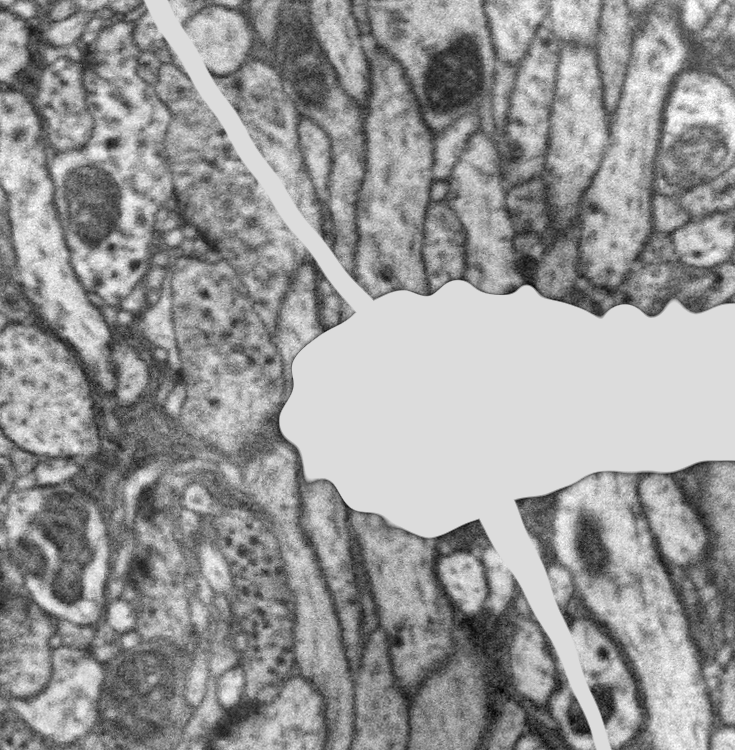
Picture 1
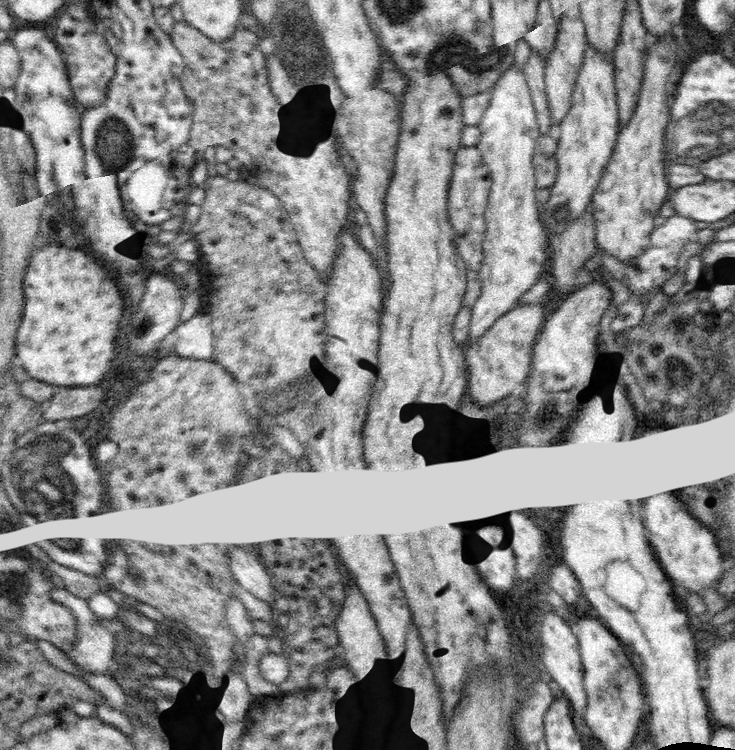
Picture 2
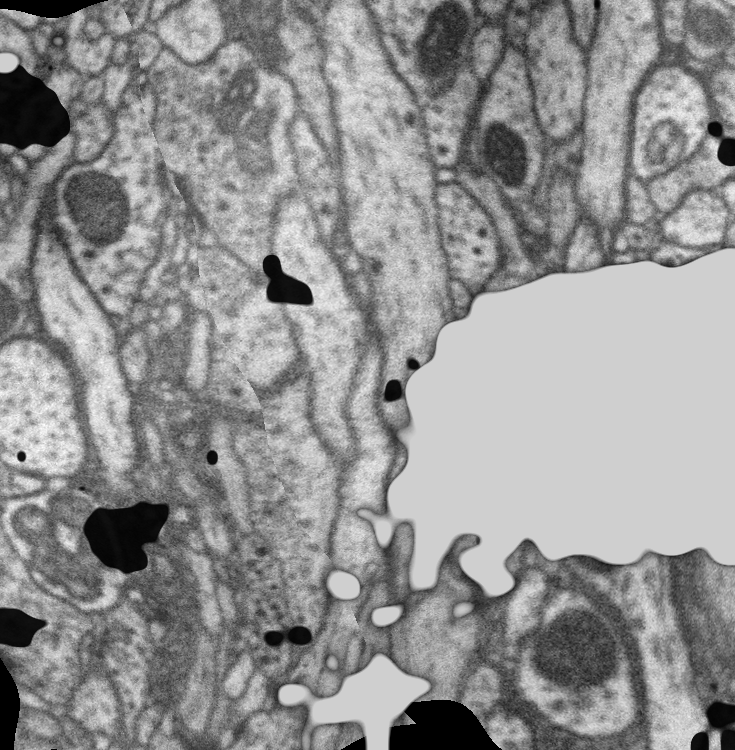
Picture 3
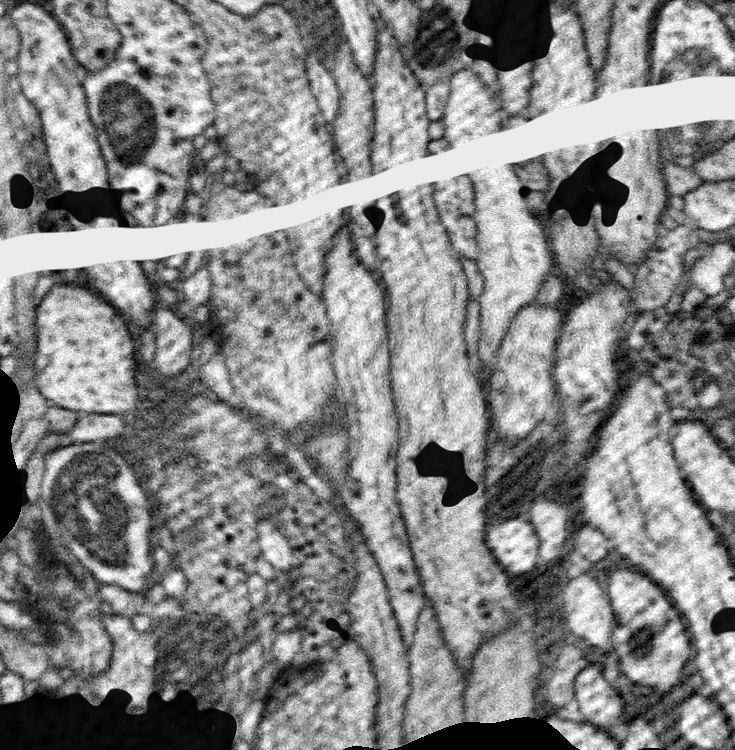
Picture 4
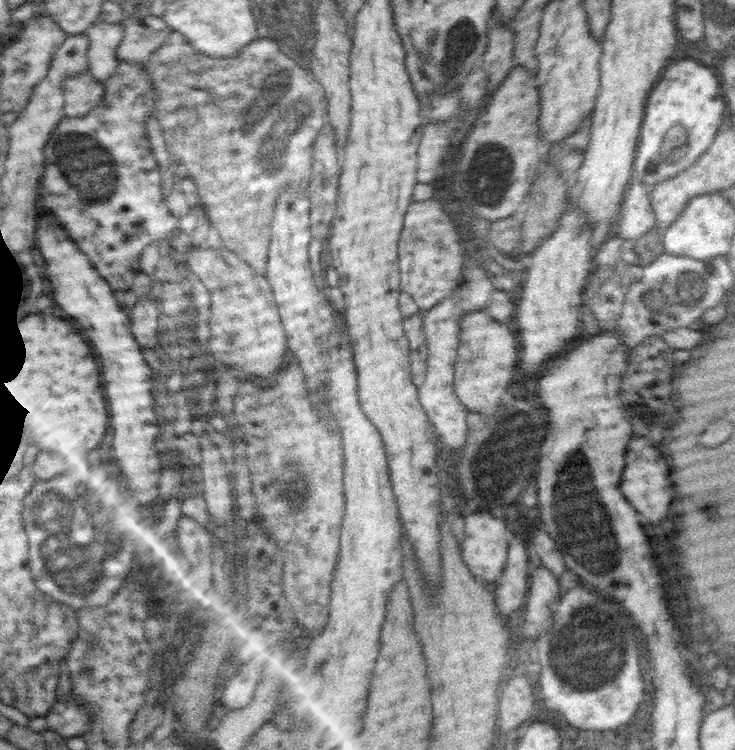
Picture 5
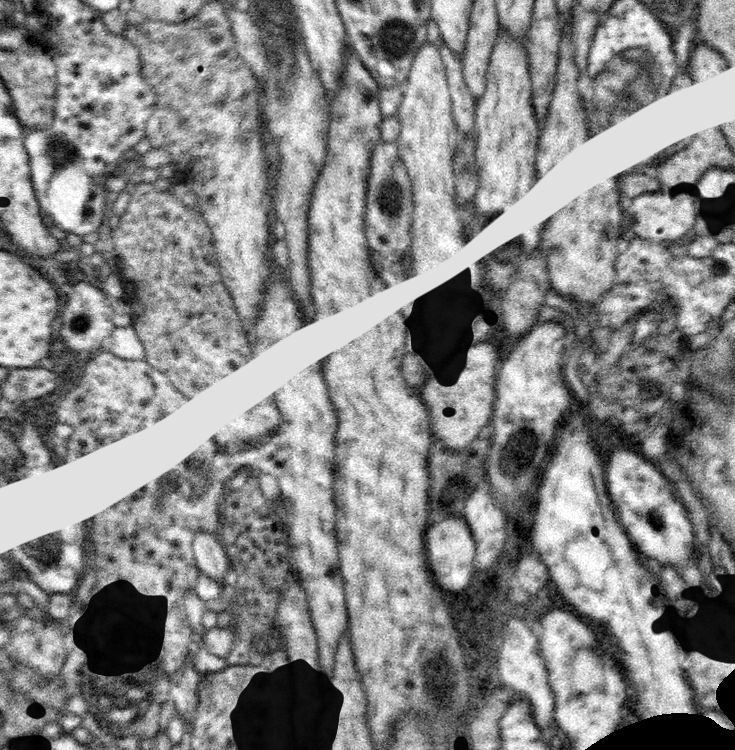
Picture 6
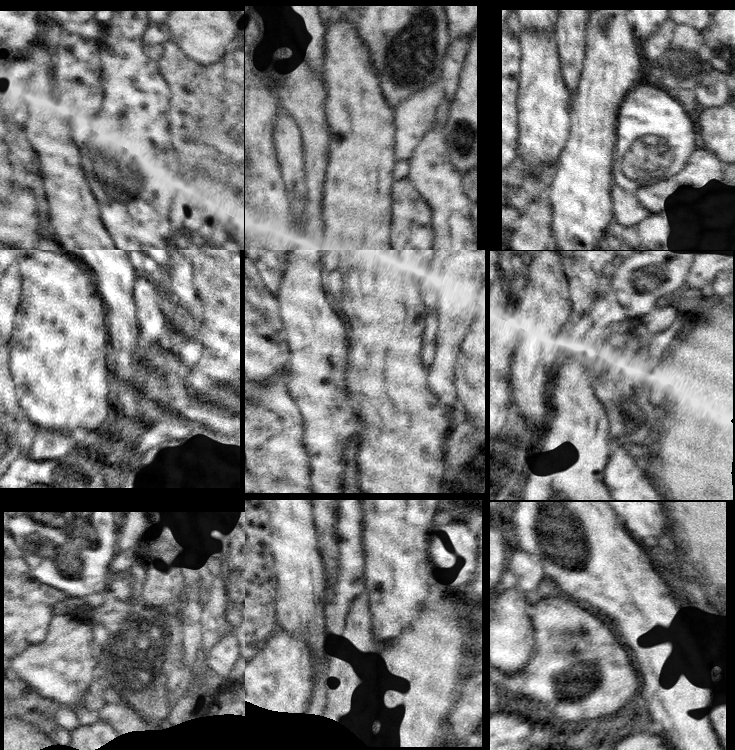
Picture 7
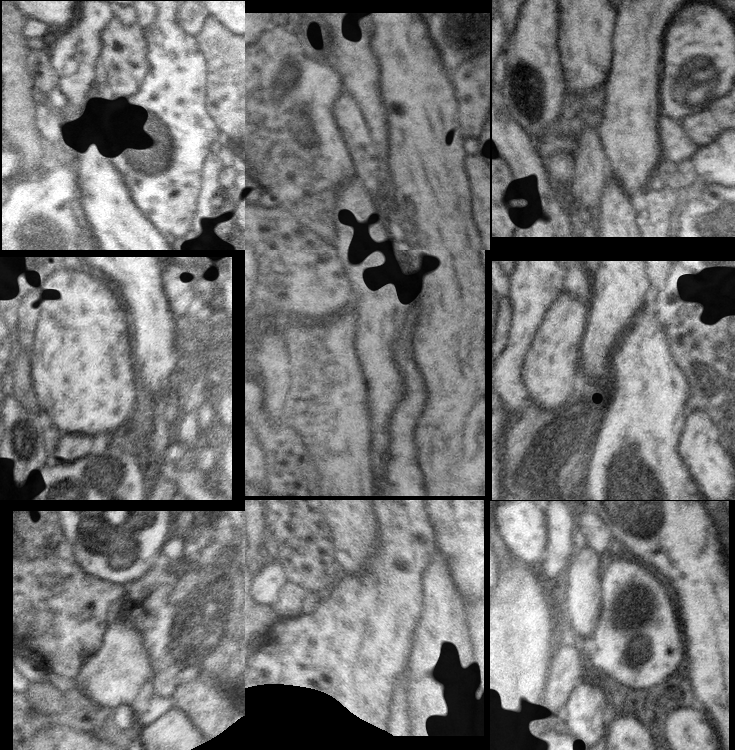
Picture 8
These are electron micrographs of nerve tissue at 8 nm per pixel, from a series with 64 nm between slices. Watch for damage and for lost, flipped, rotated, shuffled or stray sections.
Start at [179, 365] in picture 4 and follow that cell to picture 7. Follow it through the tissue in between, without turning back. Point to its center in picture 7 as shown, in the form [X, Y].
[151, 319]

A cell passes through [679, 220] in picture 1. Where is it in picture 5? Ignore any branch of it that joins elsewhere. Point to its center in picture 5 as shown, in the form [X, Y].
[636, 219]

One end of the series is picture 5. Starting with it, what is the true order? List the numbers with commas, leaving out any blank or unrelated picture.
5, 3, 8, 7, 1, 4, 2, 6

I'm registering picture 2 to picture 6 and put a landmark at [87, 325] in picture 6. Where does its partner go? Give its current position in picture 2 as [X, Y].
[150, 328]

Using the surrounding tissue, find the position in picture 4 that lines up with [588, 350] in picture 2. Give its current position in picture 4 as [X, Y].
[611, 367]

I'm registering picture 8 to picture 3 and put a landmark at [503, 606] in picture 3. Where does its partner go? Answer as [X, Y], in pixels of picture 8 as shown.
[565, 583]

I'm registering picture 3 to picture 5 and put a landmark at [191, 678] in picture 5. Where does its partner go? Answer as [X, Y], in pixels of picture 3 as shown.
[195, 669]

